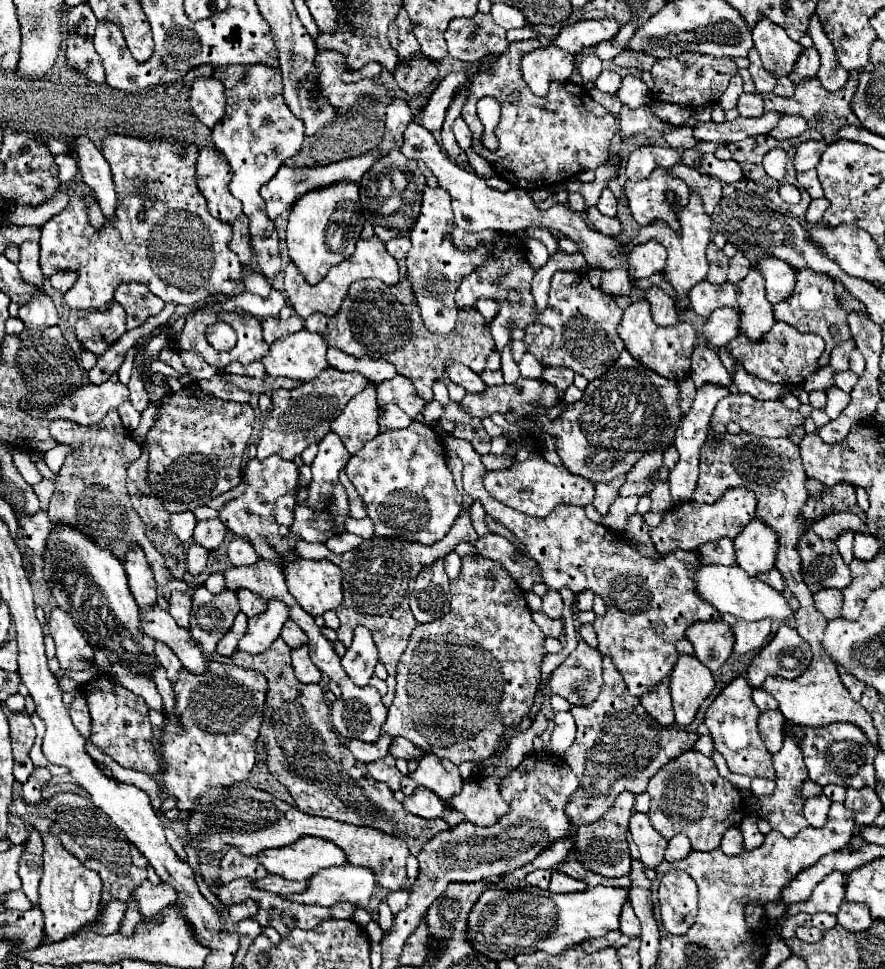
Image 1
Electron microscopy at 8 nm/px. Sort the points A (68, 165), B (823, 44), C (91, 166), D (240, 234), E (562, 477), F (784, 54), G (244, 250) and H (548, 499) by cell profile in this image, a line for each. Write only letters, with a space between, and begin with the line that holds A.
A
B
C
D G
E H
F

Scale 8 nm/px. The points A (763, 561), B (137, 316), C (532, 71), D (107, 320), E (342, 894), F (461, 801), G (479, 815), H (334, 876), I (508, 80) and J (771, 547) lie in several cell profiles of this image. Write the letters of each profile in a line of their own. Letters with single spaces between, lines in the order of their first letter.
A J
B
C
D
E H
F G
I

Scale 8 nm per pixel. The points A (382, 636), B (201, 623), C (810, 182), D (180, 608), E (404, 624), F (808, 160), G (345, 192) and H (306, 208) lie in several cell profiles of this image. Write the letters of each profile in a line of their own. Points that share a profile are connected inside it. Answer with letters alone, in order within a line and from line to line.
A E
B
C
D
F
G H

